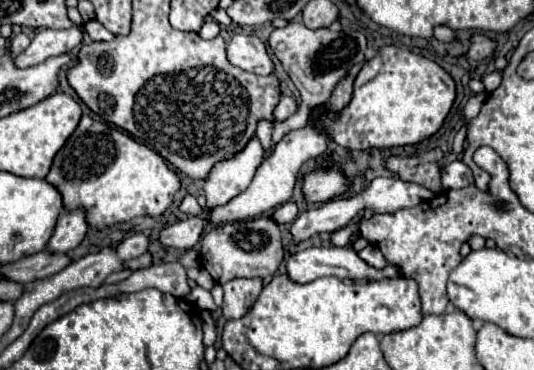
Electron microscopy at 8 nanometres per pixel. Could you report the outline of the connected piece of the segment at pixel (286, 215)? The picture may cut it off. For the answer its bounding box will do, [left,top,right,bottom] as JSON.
[273,201,297,223]

